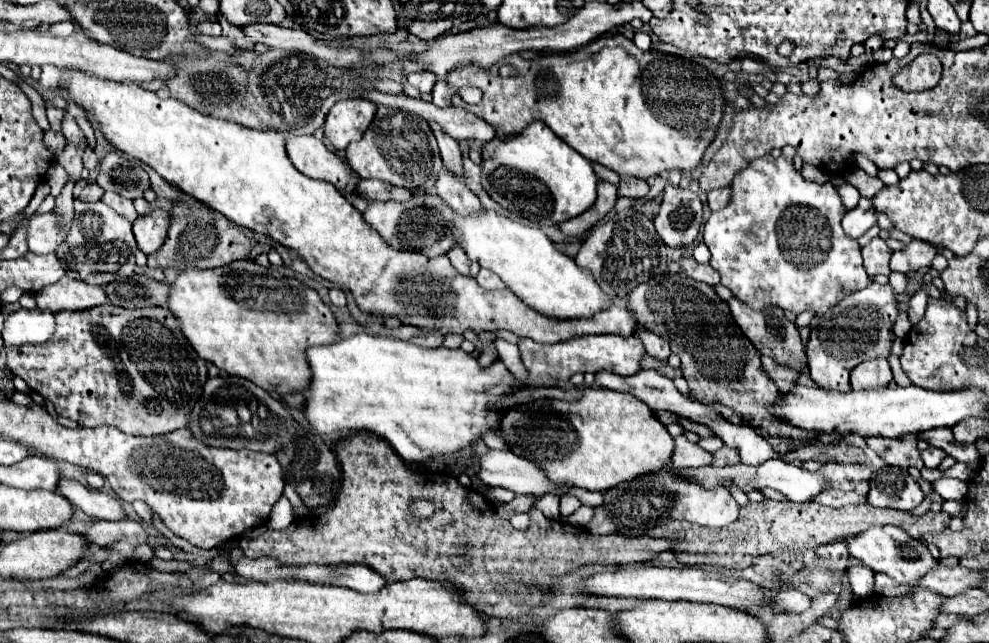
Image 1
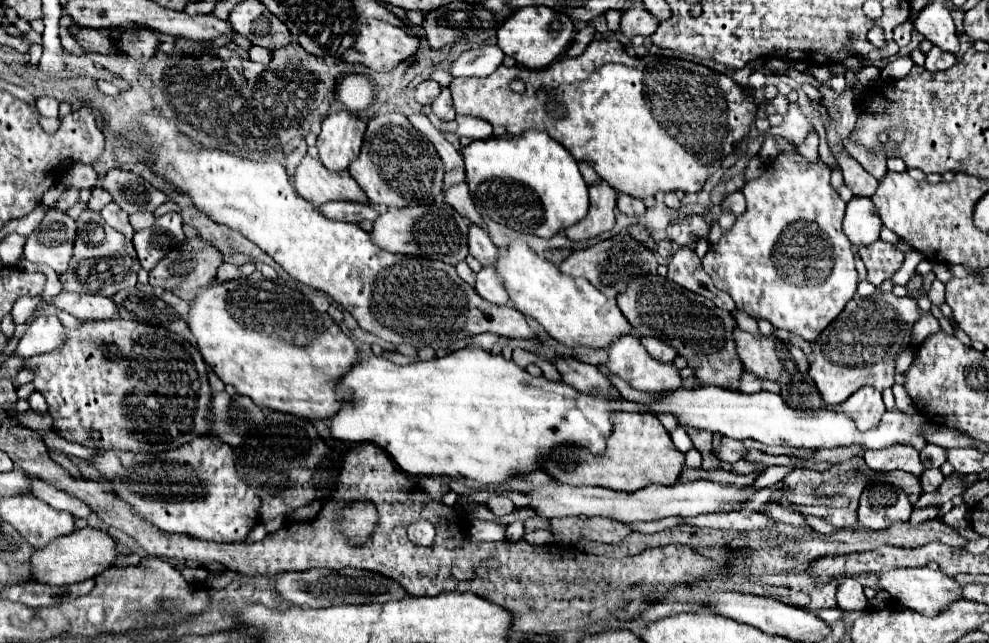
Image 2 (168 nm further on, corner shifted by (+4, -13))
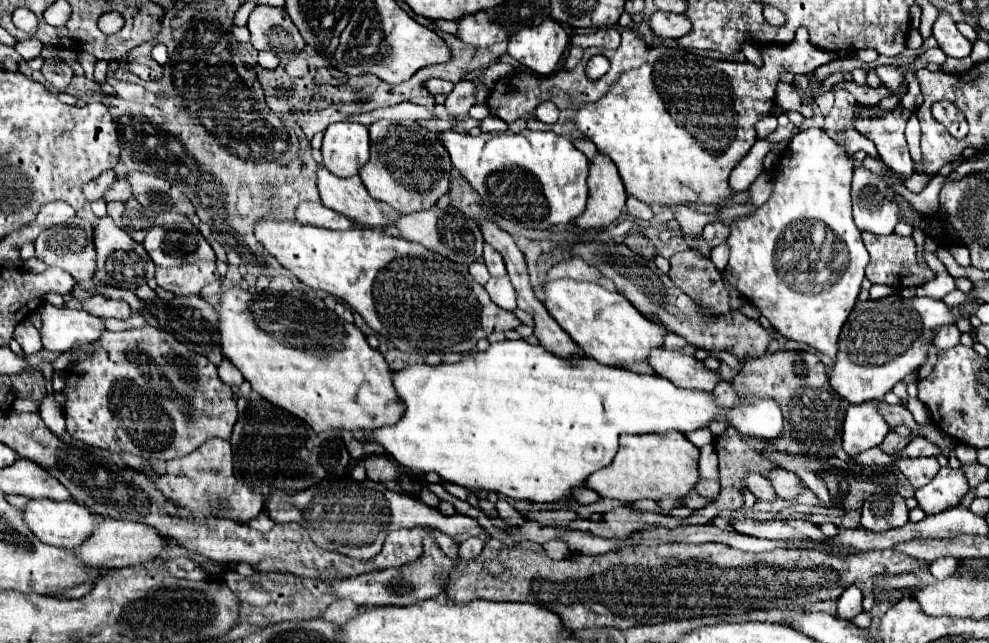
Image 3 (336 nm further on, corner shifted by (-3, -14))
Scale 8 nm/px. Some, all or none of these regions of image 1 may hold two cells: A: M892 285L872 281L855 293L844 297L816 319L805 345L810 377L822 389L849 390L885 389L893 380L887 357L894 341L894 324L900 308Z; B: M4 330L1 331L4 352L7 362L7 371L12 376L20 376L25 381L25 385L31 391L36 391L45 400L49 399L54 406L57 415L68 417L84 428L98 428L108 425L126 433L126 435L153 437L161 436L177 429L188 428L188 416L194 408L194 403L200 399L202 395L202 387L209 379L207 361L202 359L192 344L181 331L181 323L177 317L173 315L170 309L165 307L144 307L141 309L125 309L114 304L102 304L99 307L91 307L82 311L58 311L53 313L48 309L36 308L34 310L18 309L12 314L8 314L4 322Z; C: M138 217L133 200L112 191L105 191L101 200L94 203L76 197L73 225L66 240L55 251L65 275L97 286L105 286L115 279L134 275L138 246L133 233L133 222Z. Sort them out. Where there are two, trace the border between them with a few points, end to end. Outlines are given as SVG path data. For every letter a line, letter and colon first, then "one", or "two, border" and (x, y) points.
A: two, border (885, 356), (881, 355), (860, 362), (849, 373), (851, 389)
B: two, border (55, 313), (53, 334), (44, 343), (17, 344), (4, 349)
C: two, border (100, 200), (116, 212), (132, 223)

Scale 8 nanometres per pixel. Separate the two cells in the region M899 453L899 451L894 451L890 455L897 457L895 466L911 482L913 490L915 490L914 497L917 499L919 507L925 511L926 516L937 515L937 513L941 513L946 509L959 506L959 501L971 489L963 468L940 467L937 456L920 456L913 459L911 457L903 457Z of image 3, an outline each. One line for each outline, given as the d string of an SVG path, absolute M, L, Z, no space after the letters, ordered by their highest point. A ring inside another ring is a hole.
M894 451L890 455L897 457L895 459L895 466L911 482L913 490L928 485L935 475L937 475L937 472L940 471L937 456L920 456L913 459L911 457L903 457L899 453L899 451Z
M940 467L928 485L915 490L914 497L926 516L937 515L959 506L959 501L970 489L963 468Z

